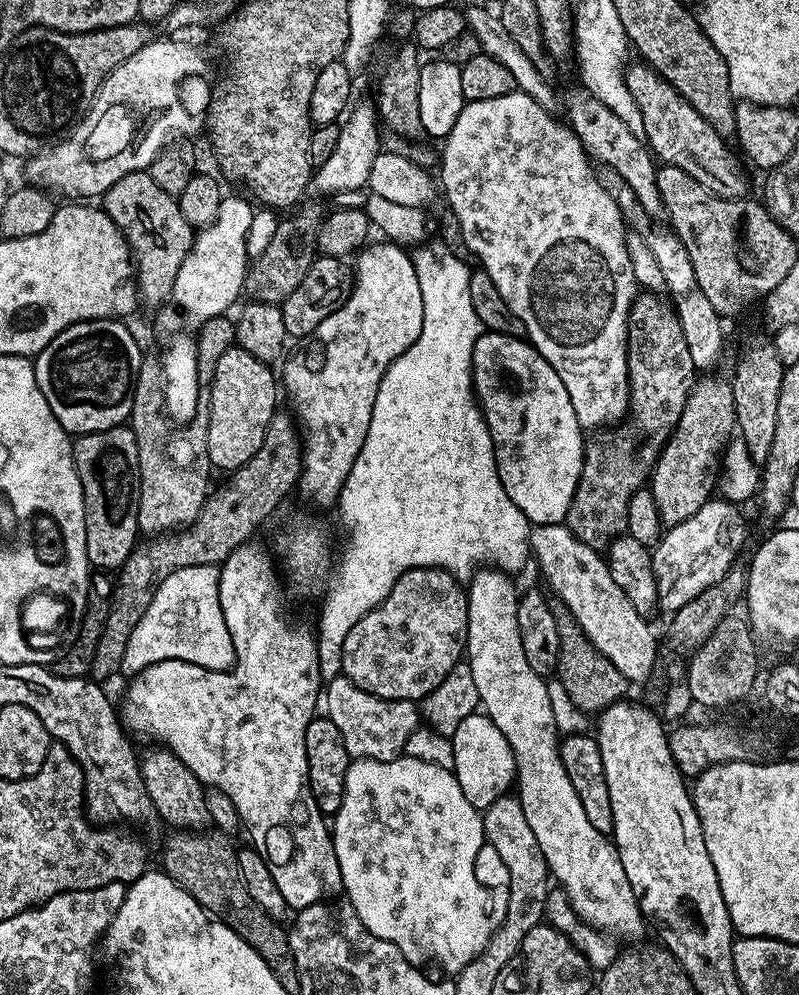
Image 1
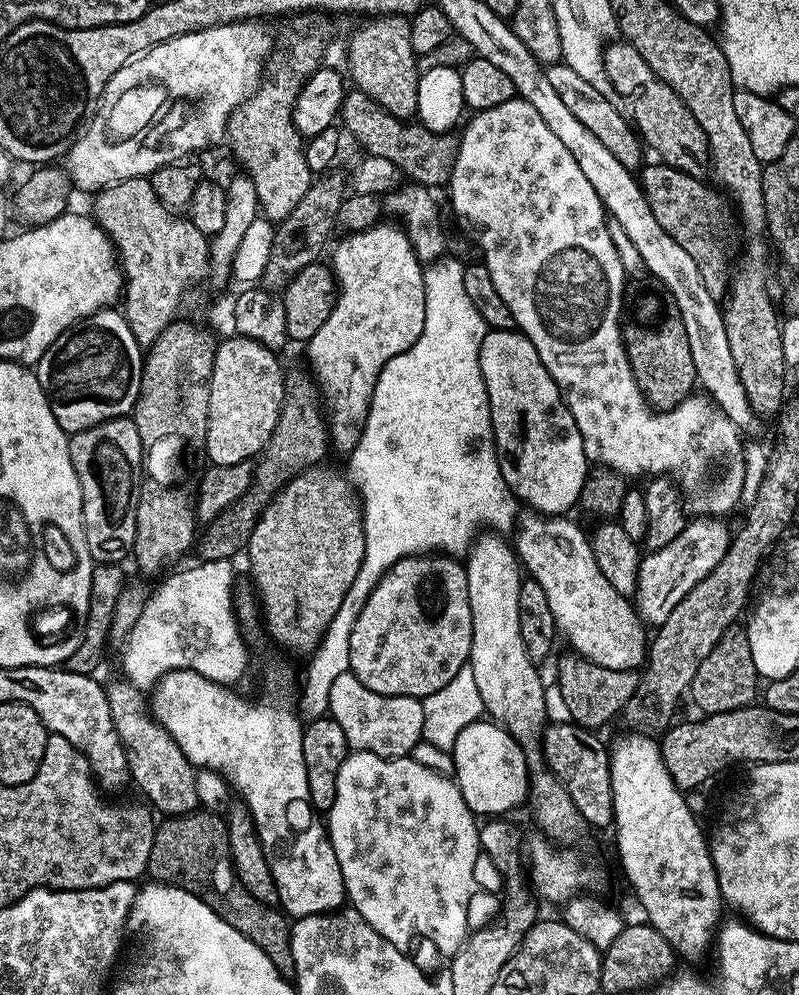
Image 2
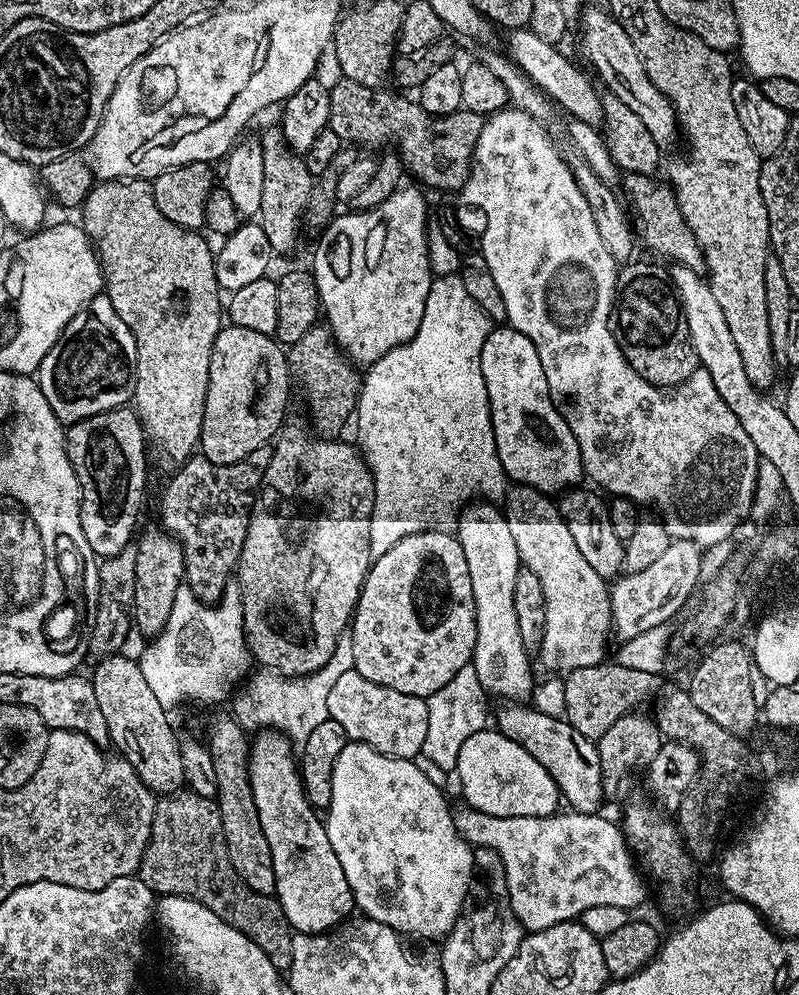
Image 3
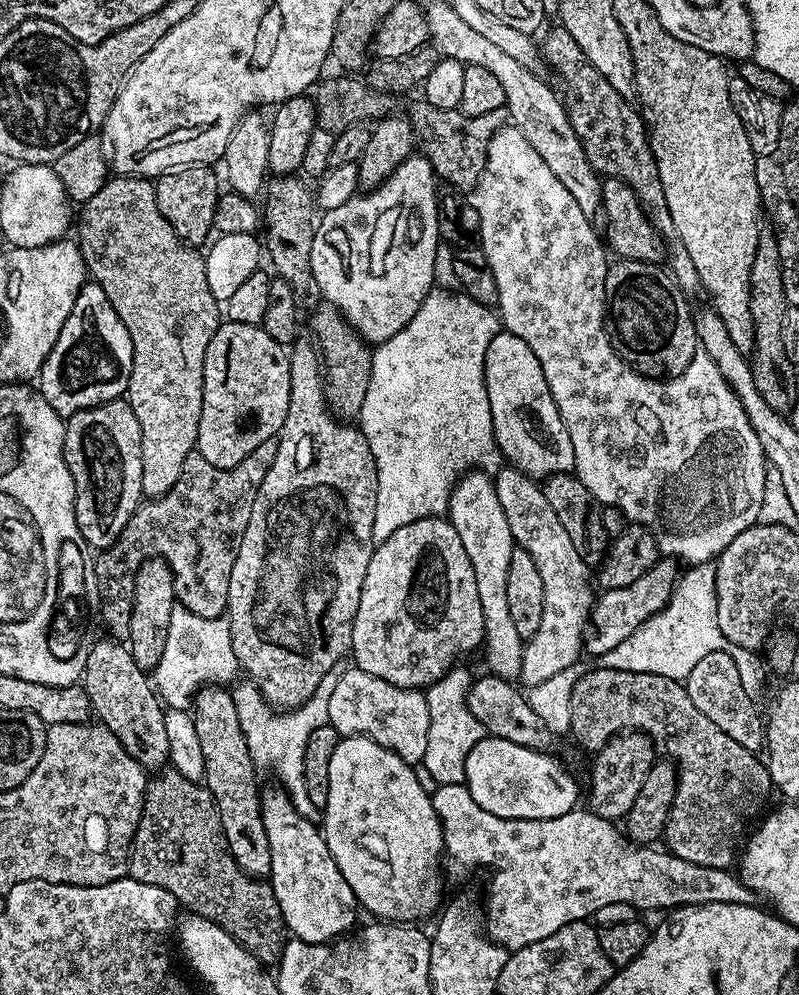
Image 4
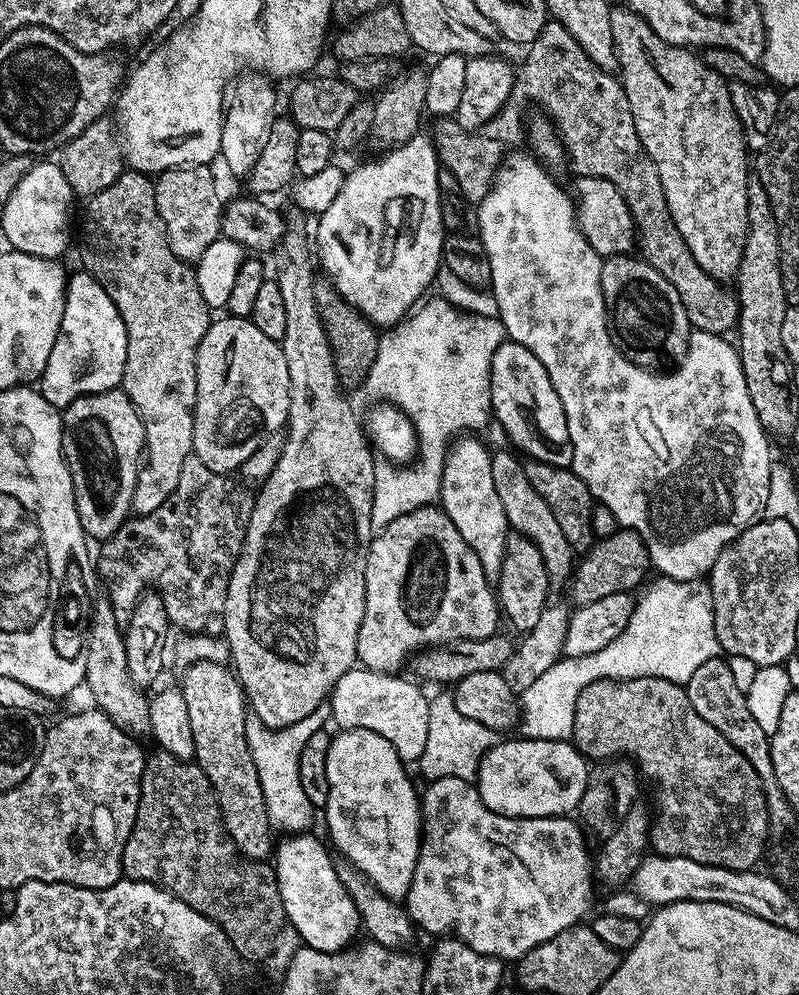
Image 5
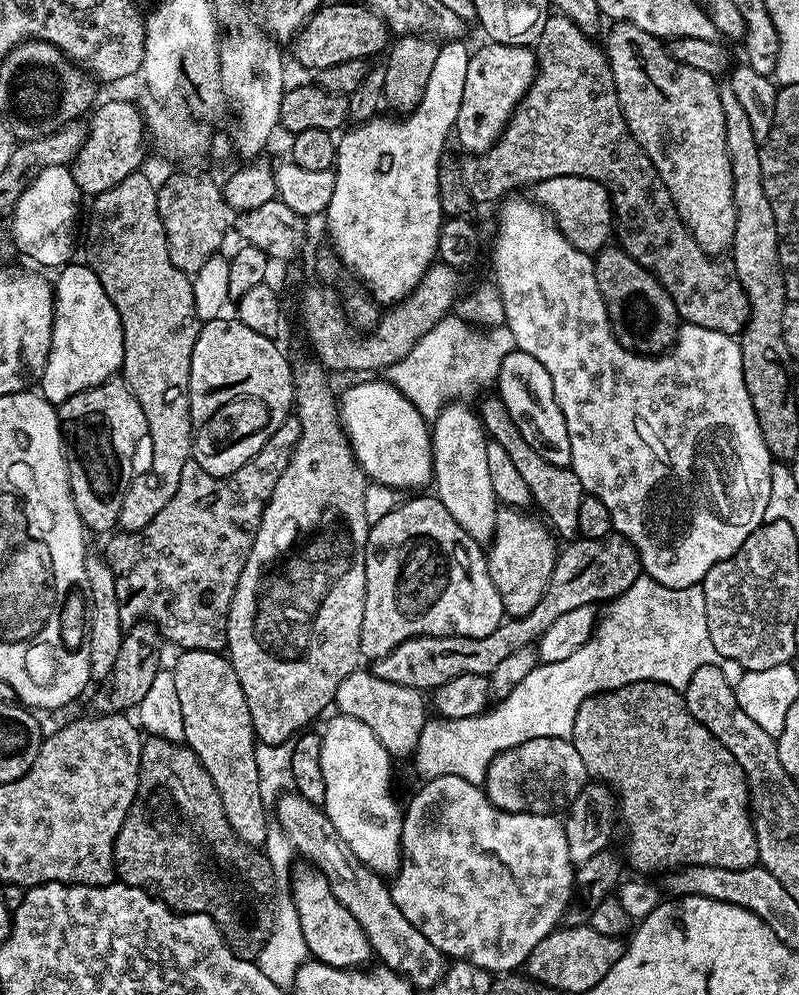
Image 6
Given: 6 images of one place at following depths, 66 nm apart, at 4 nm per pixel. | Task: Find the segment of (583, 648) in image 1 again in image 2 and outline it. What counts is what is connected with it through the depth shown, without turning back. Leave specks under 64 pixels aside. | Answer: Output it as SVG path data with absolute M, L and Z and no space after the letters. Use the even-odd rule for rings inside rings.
M567 654L560 660L556 668L556 684L560 687L560 700L569 712L571 723L581 724L583 728L600 730L607 720L612 720L621 715L626 702L634 694L640 684L640 676L610 670L606 666L598 666L593 660L585 656Z

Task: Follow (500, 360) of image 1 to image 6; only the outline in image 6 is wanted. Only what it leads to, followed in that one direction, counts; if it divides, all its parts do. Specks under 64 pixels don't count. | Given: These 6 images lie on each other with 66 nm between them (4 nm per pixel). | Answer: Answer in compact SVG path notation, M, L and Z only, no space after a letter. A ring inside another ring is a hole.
M519 350L506 354L495 387L525 442L535 452L542 454L546 462L554 462L554 466L563 468L569 467L572 463L570 434L566 430L566 418L562 418L562 410L554 398L554 382L550 374L546 374L546 366L542 366L538 358L530 358L530 354Z

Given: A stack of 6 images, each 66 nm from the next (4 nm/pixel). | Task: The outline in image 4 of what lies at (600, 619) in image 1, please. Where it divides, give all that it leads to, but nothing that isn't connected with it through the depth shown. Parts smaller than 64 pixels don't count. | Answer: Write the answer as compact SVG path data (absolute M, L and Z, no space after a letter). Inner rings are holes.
M504 466L495 473L494 483L506 522L510 522L513 541L534 558L534 566L538 566L538 574L542 577L542 622L538 625L538 634L525 643L518 677L519 683L531 690L546 682L546 678L554 678L554 674L573 667L577 663L575 660L582 656L586 625L594 603L594 576L588 573L591 572L589 564L578 550L574 550L570 534L566 534L562 522L558 522L554 506L546 502L543 487L533 477L517 468Z

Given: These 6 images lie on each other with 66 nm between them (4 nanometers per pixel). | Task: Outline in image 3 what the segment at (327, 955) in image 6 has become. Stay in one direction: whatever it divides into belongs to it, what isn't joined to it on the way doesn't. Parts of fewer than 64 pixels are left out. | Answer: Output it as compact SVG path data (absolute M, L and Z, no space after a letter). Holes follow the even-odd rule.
M264 730L259 735L260 737L257 740L255 737L250 744L248 773L250 786L254 790L254 806L258 806L258 822L262 822L266 842L270 842L270 858L276 879L276 900L282 906L289 926L297 933L327 932L353 915L354 901L350 882L346 882L346 874L342 874L338 854L334 854L330 846L325 821L316 817L319 816L317 809L313 808L306 798L292 741L275 730Z

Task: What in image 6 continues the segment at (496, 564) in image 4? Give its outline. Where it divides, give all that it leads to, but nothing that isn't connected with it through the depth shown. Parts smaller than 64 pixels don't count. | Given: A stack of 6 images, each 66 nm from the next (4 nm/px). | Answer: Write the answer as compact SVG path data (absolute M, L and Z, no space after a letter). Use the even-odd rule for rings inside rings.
M453 402L444 407L435 420L431 423L432 433L432 484L434 495L454 514L454 522L470 534L480 545L487 546L492 542L492 536L496 533L496 513L498 501L494 494L494 486L490 482L490 473L486 463L486 446L490 439L484 431L484 423L475 411L468 409L469 405L464 402Z

